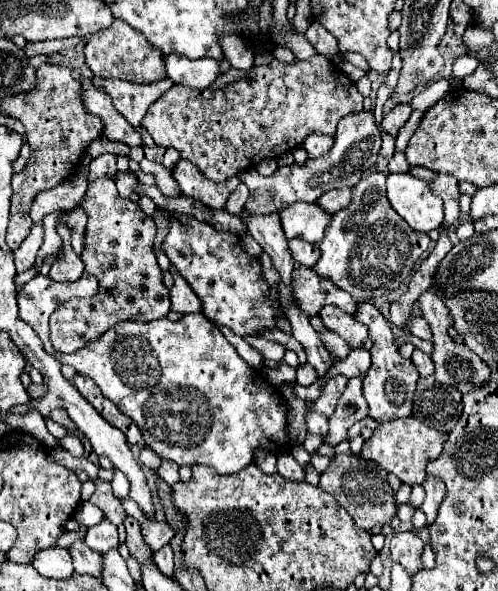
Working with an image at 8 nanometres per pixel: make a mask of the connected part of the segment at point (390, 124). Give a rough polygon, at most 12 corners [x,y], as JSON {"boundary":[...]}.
{"boundary":[[394,107],[384,115],[384,131],[392,137],[408,121],[412,107]]}

